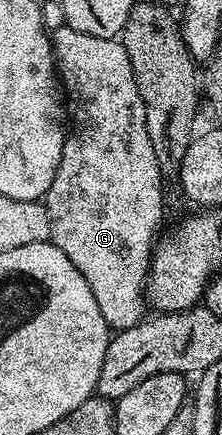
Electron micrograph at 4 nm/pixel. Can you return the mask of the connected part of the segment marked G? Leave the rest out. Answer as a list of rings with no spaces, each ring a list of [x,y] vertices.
[[[67,24],[50,30],[49,36],[59,80],[69,98],[69,113],[70,116],[71,113],[75,116],[75,122],[72,125],[70,122],[69,125],[67,141],[63,145],[61,163],[57,167],[57,175],[53,175],[53,183],[45,198],[49,227],[51,228],[49,240],[52,245],[65,251],[69,263],[73,263],[73,267],[77,267],[77,271],[81,271],[81,275],[85,275],[85,283],[89,283],[89,291],[93,291],[93,299],[97,299],[97,307],[101,307],[101,315],[105,315],[108,329],[112,331],[128,329],[137,324],[138,321],[144,320],[149,309],[149,302],[145,296],[147,274],[151,272],[151,255],[155,252],[157,238],[160,236],[159,224],[163,221],[163,180],[165,180],[165,174],[157,163],[157,155],[153,155],[153,143],[149,143],[149,127],[145,127],[145,103],[141,99],[141,91],[137,91],[137,79],[133,75],[133,63],[129,63],[129,55],[125,51],[122,40],[114,37],[85,35],[85,31],[77,31]]]

